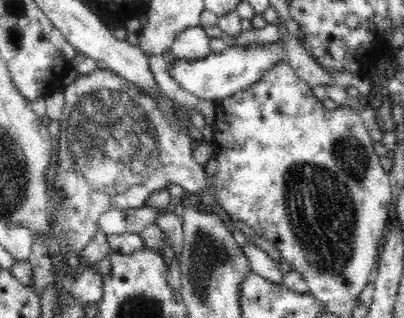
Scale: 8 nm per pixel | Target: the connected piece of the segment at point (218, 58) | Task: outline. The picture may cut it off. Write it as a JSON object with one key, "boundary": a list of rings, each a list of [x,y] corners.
{"boundary":[[[280,38],[274,43],[264,45],[256,43],[244,47],[228,46],[219,53],[210,52],[198,61],[176,58],[167,68],[172,79],[190,94],[200,99],[219,101],[228,98],[229,95],[246,91],[254,83],[262,81],[262,77],[266,77],[266,71],[270,71],[272,66],[277,66],[278,62],[284,62],[286,59],[285,43]]]}

